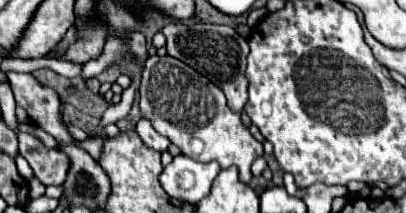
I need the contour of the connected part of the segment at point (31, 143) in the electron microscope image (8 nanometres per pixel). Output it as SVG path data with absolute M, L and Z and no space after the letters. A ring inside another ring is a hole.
M19 132L19 154L29 162L29 166L33 168L35 176L45 184L53 184L53 186L61 186L65 180L65 174L69 170L69 160L63 152L59 150L49 150L41 144L41 140L37 140L31 134Z

